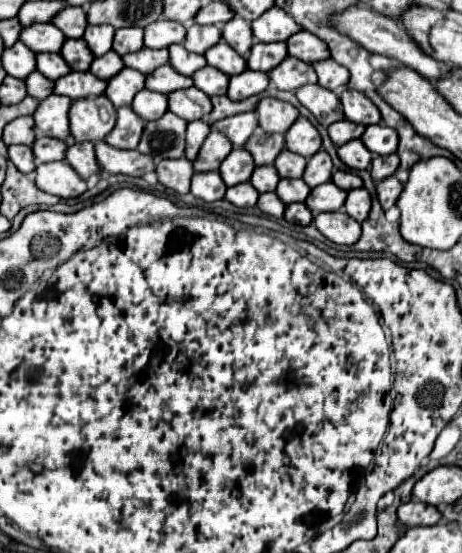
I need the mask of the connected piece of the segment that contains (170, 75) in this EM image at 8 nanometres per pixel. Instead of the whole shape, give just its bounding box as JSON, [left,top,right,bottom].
[146,63,192,93]

